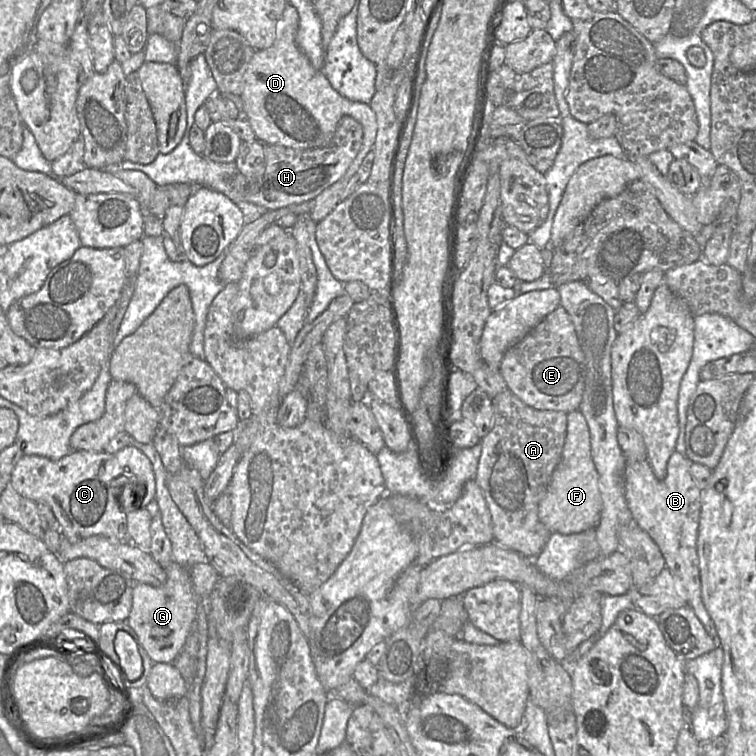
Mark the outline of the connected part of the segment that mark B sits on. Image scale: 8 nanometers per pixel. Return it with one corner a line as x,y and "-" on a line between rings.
675,450
667,462
667,472
665,478
659,480
653,474
647,458
638,462
626,461
623,471
624,495
633,521
635,521
640,528
649,534
650,538
660,549
660,552
665,560
665,567
669,569
679,585
685,591
687,596
687,605
692,608
706,632
713,638
716,647
720,645
720,640
717,635
715,625
705,609
701,597
701,582
697,556
697,537
702,491
697,487
691,476
691,464
692,462
686,457
686,455
682,455

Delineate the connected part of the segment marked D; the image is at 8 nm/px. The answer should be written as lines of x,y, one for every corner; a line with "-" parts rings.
288,2
277,24
276,39
273,45
267,49
255,50
255,53
244,74
244,88
240,95
244,110
248,116
250,125
256,139
263,144
281,145
293,149
312,149
327,145
336,130
339,120
343,116
351,116
358,121
363,128
362,145
354,160
344,175
334,184
326,188
313,199
313,208
309,216
316,222
321,222
340,202
340,194
350,178
357,172
365,156
373,150
377,135
376,114
369,104
351,101
340,95
330,84
322,70
316,70
303,54
296,43
296,33
299,25
297,10

